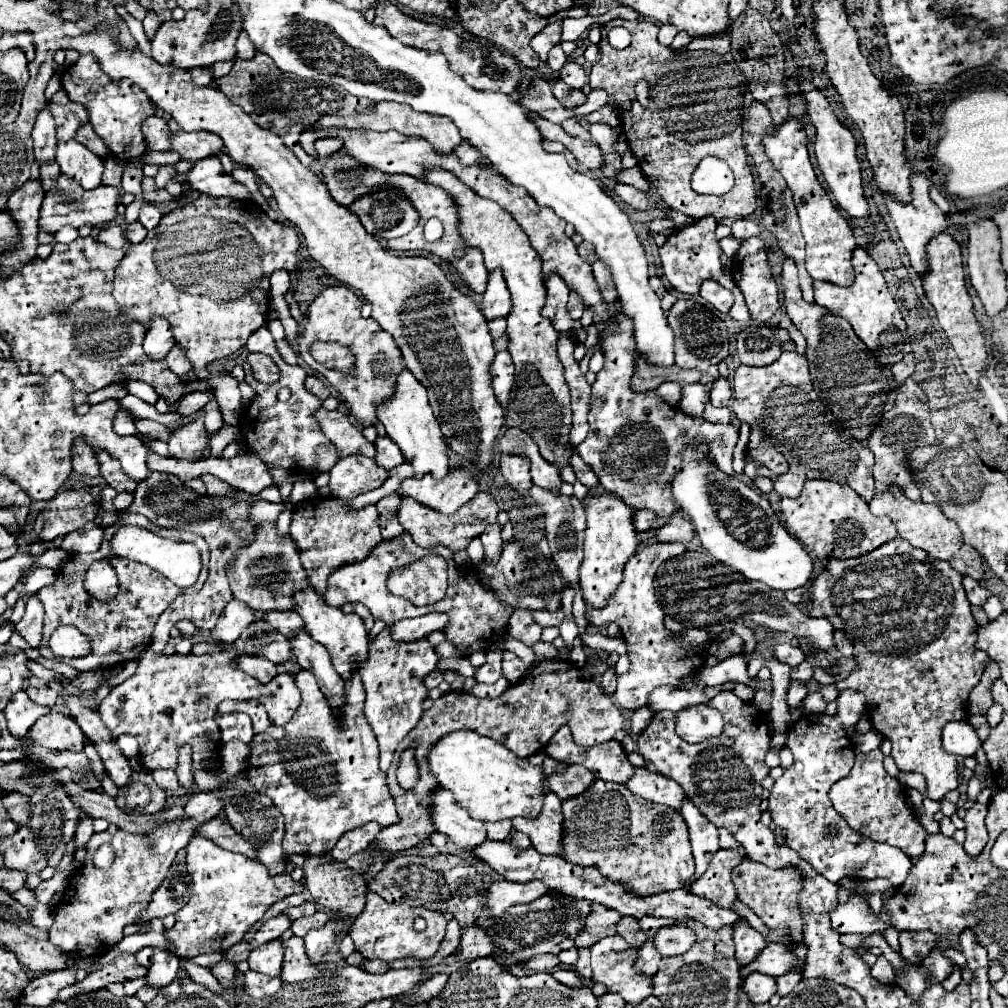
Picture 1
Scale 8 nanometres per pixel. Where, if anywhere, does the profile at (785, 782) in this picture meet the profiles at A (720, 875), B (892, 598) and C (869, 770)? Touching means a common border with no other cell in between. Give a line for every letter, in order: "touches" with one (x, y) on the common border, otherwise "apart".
A: apart
B: touches (861, 692)
C: touches (854, 828)

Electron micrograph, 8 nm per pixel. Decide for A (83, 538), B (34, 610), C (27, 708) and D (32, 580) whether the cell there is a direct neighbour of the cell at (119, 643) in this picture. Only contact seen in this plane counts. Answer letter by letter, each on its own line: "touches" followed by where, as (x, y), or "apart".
A: touches (99, 547)
B: touches (43, 614)
C: apart
D: touches (48, 584)

